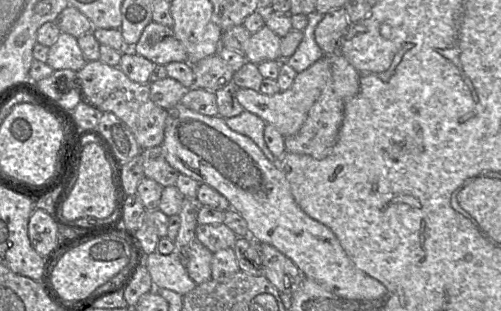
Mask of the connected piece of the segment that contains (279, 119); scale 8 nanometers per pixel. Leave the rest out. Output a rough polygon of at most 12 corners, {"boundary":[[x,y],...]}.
{"boundary":[[324,56],[287,91],[238,89],[245,111],[284,137],[300,131],[329,83]]}

